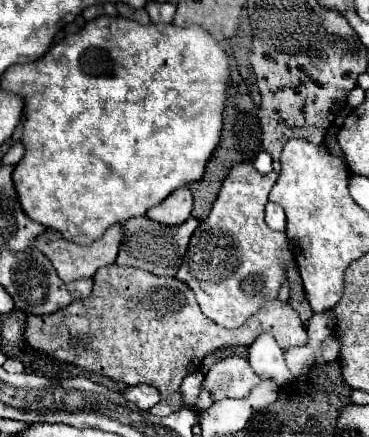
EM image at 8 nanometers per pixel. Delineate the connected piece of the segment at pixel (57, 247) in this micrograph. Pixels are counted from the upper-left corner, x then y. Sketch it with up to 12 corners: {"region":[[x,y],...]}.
{"region":[[124,225],[76,245],[48,229],[36,239],[60,279],[92,277],[118,257]]}

